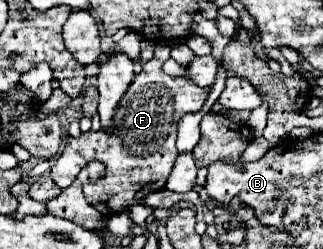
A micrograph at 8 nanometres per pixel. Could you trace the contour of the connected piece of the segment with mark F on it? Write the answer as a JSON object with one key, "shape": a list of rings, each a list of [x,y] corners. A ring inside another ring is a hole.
{"shape":[[[155,58],[145,62],[141,74],[135,76],[129,92],[125,92],[121,108],[117,108],[115,130],[85,132],[81,138],[67,138],[63,154],[49,170],[51,180],[59,188],[67,188],[77,178],[81,168],[93,160],[99,160],[105,164],[105,180],[91,182],[93,192],[83,192],[85,198],[93,204],[101,204],[95,208],[103,208],[101,212],[107,214],[119,214],[133,204],[141,204],[145,196],[165,186],[177,160],[177,122],[189,112],[199,112],[207,100],[207,92],[207,88],[199,88],[189,78],[167,76],[161,70],[161,62]]]}

